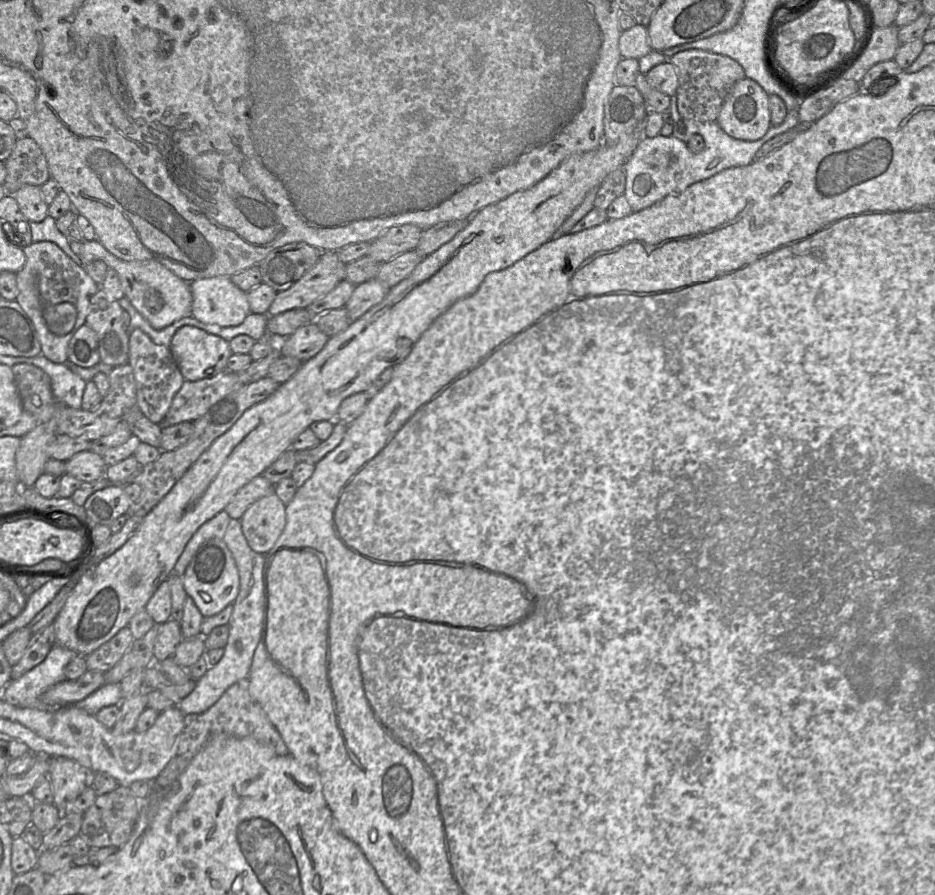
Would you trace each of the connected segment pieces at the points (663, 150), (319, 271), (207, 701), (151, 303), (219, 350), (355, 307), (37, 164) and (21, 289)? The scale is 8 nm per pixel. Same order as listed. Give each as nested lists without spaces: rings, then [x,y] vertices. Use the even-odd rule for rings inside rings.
[[[676,95],[671,96],[668,112],[665,114],[673,123],[672,136],[659,134],[653,138],[643,137],[623,166],[626,174],[623,196],[627,199],[632,212],[650,208],[670,195],[679,194],[689,186],[709,179],[723,170],[751,164],[764,143],[799,126],[798,109],[794,109],[787,111],[784,121],[778,126],[771,126],[761,139],[756,141],[735,139],[730,137],[716,121],[699,122],[683,118],[678,112]],[[682,124],[685,124],[683,133],[679,130]],[[693,134],[701,135],[704,139],[704,149],[699,153],[691,152],[686,145]]]
[[[336,251],[321,252],[316,264],[294,285],[277,292],[267,315],[274,316],[292,309],[307,308],[332,291],[345,280],[345,276],[346,264],[340,261]]]
[[[238,519],[230,520],[223,541],[230,550],[235,560],[239,577],[239,593],[232,603],[232,615],[227,623],[229,627],[228,642],[224,648],[221,660],[198,680],[195,688],[182,699],[177,706],[186,714],[200,714],[213,706],[223,693],[233,684],[239,681],[247,681],[253,655],[262,634],[262,620],[264,614],[264,585],[263,568],[264,555],[253,551],[243,534],[241,522]]]
[[[98,240],[86,241],[80,256],[82,265],[94,260],[102,260],[110,269],[117,272],[125,297],[136,310],[157,329],[163,329],[175,321],[190,316],[192,309],[192,293],[190,284],[154,260],[123,261],[111,254]]]
[[[190,325],[176,331],[170,350],[188,381],[212,377],[223,371],[232,354],[228,341]]]
[[[371,279],[355,286],[349,301],[344,306],[351,319],[351,324],[378,305],[391,288],[377,279]]]
[[[30,137],[16,141],[4,164],[7,175],[3,187],[8,194],[13,194],[25,185],[41,187],[51,178],[44,153]]]
[[[32,242],[23,251],[26,260],[16,273],[16,301],[33,322],[41,344],[41,354],[54,363],[64,364],[68,361],[69,341],[86,324],[90,299],[101,287],[54,243]]]

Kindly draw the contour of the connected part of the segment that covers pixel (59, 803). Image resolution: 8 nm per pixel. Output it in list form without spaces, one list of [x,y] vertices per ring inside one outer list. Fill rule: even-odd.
[[[51,757],[48,778],[52,785],[53,804],[61,811],[67,802],[92,787],[94,776],[94,771],[70,758]]]

